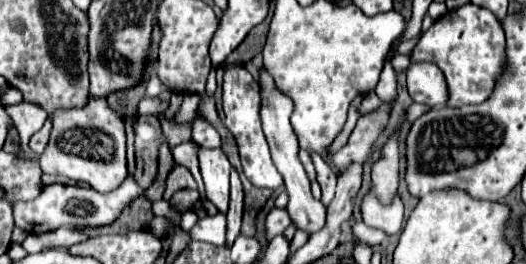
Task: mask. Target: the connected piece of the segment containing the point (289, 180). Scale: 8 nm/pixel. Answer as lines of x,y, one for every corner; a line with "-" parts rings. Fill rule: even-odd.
265,67
259,69
259,85
261,85
261,109
259,109
261,125
263,125
267,143
271,147
273,163
275,163
277,171
281,173
281,177
285,181
285,189
289,193
287,211
291,215
291,221
297,225
297,229
303,229
303,231
309,231
309,233
321,231
325,227
325,207
321,205
321,201
313,199
311,189
309,189
307,173
305,173
305,169
299,161
299,143
297,143
297,135
295,135
295,131
291,127
291,121
289,121
291,111
293,111
293,103
285,93
281,93
275,87
275,81
271,79
271,73
265,71

